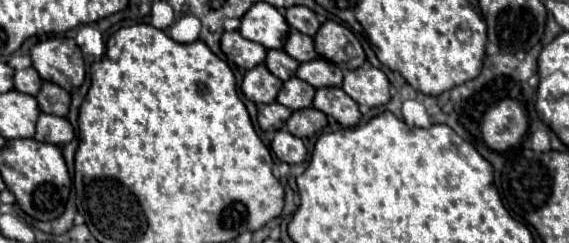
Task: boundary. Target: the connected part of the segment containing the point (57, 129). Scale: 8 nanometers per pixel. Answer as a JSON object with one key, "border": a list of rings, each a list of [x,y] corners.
{"border":[[[42,113],[38,119],[38,125],[36,125],[34,139],[52,143],[52,145],[64,145],[74,139],[74,129],[66,117]]]}

